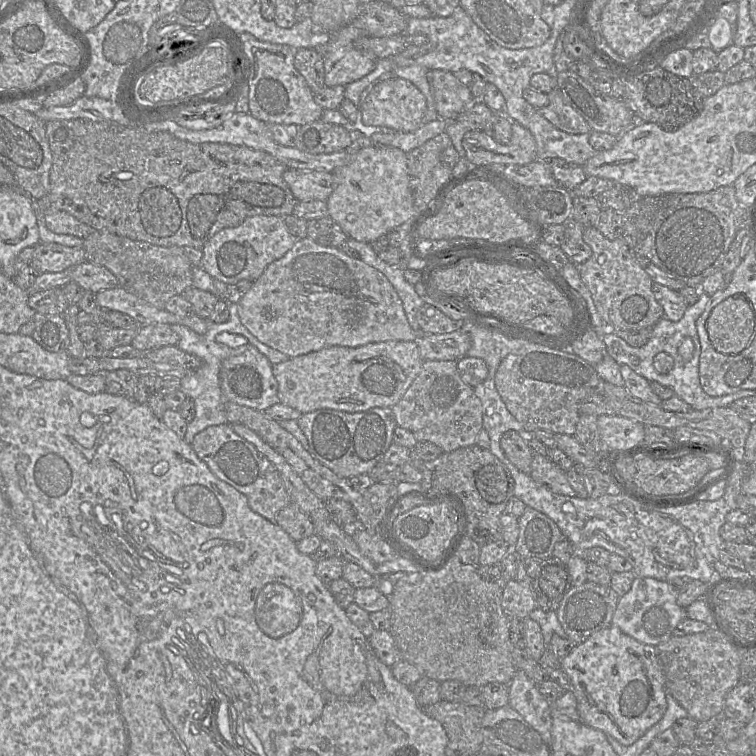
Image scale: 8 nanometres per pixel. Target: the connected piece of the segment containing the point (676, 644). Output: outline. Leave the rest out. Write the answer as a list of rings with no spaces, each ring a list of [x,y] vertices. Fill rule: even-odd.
[[[711,626],[704,632],[671,636],[656,649],[666,678],[667,691],[687,711],[688,717],[702,722],[723,716],[725,698],[739,684],[741,664],[741,652],[725,635]]]

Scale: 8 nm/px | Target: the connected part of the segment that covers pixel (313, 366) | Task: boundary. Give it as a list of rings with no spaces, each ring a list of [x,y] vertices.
[[[385,341],[359,347],[332,346],[291,357],[287,361],[273,365],[273,375],[278,382],[280,403],[302,414],[320,409],[356,413],[375,407],[391,408],[397,404],[420,373],[423,362],[416,341]]]

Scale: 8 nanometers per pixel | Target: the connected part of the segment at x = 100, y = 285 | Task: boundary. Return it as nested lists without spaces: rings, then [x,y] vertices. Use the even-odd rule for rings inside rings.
[[[86,260],[71,269],[71,280],[91,293],[118,287],[118,280],[111,271]]]

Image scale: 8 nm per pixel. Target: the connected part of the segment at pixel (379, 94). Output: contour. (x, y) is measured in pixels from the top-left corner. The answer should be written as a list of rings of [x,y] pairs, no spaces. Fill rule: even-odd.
[[[394,74],[377,81],[359,107],[360,123],[369,132],[412,132],[424,125],[427,101],[411,81]]]

